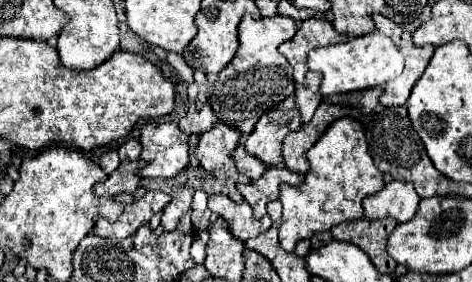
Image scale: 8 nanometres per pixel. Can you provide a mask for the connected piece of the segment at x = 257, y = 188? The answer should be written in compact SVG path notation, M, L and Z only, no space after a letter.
M270 167L258 181L252 181L248 185L238 185L238 191L242 193L244 201L252 207L254 217L260 219L266 215L266 203L278 199L280 195L280 183L288 185L302 185L304 175L296 175L288 171L286 167Z

